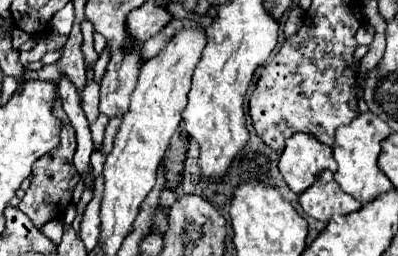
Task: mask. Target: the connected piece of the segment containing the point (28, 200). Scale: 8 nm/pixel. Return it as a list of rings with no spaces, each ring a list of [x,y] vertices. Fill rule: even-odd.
[[[65,124],[63,126],[63,132],[61,132],[61,144],[39,158],[39,162],[33,164],[33,178],[31,178],[31,186],[29,190],[25,192],[21,204],[19,204],[19,210],[23,210],[31,222],[41,228],[47,220],[53,220],[53,218],[61,218],[65,214],[65,208],[71,204],[71,194],[73,194],[73,188],[79,180],[77,176],[77,170],[73,166],[73,154],[75,154],[75,132],[71,128],[71,124]]]

